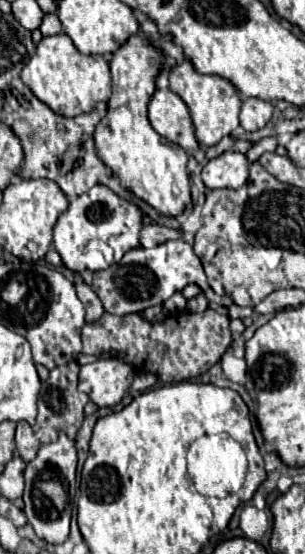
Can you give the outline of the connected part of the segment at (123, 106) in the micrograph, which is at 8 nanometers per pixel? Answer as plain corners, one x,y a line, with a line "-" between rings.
134,35
112,55
110,71
112,97
108,99
108,113
94,133
96,153
114,171
124,189
130,189
160,215
176,217
191,202
191,177
186,171
186,151
178,145
162,145
162,137
148,121
148,101
160,73
160,53
140,35

